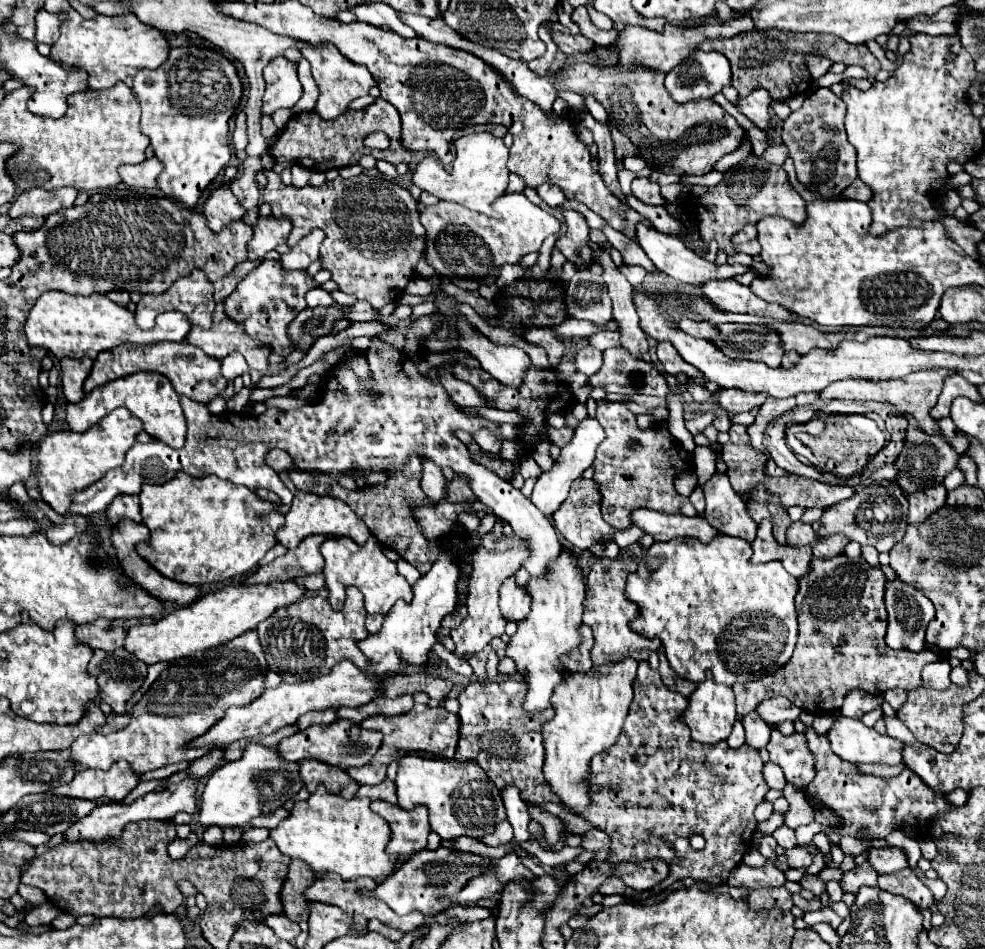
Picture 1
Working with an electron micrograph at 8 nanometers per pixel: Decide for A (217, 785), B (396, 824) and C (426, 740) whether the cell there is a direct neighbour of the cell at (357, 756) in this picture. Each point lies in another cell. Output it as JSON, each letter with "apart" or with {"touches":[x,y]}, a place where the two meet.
{"A":{"touches":[284,757]},"B":"apart","C":{"touches":[377,748]}}

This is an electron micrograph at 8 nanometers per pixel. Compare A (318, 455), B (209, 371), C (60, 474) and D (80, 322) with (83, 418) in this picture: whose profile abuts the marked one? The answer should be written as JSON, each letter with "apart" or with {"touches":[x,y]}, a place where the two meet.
{"A":{"touches":[186,429]},"B":{"touches":[136,373]},"C":{"touches":[106,415]},"D":"apart"}

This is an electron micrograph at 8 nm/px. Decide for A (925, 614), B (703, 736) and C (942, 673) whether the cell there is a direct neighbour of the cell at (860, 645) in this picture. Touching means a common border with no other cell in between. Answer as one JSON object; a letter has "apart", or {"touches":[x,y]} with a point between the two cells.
{"A":{"touches":[886,628]},"B":{"touches":[734,699]},"C":{"touches":[925,666]}}

